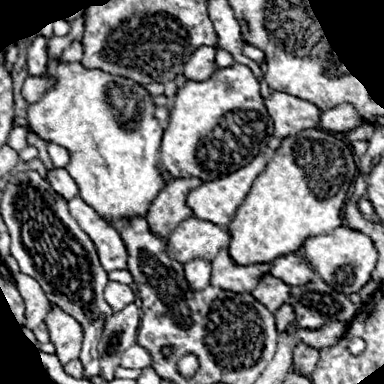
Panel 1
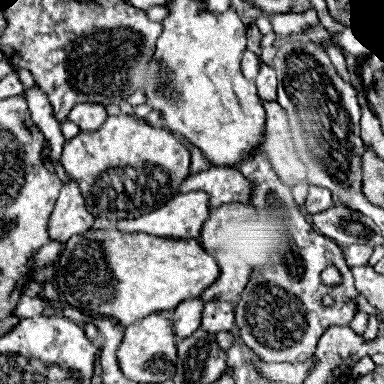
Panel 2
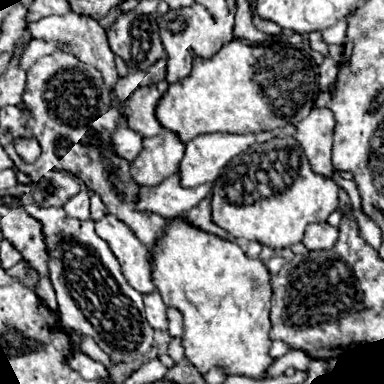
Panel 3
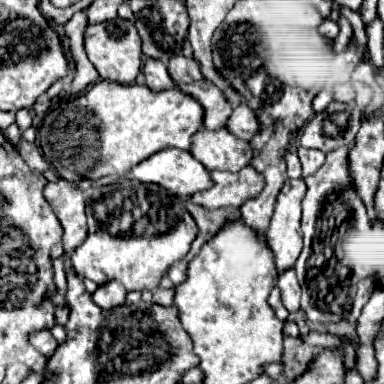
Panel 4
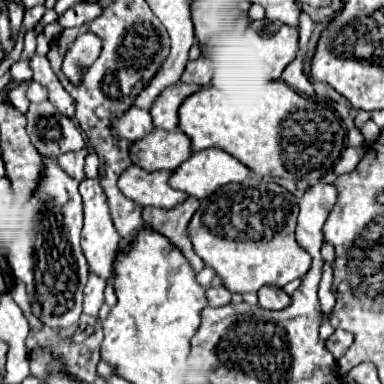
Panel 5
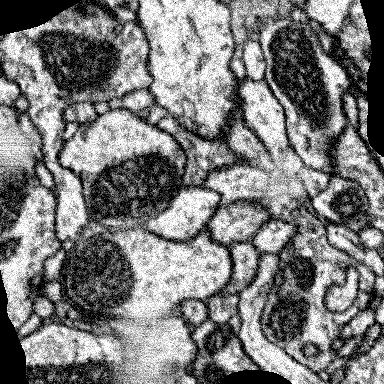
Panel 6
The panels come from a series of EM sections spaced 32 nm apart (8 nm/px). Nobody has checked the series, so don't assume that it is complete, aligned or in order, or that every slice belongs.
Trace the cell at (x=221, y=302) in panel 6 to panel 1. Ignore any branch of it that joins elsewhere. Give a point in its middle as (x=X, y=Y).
(x=272, y=290)

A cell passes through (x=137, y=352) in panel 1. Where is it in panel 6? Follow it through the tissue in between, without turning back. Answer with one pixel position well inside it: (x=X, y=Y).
(x=370, y=237)

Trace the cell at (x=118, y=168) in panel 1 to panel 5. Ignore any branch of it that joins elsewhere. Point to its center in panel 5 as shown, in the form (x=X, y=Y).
(x=147, y=338)

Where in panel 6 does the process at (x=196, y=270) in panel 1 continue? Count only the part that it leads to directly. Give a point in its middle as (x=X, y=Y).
(x=273, y=235)

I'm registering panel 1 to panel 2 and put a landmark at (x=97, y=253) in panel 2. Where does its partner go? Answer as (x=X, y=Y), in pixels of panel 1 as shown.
(x=299, y=158)

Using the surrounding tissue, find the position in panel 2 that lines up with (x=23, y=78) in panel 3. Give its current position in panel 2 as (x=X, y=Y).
(x=321, y=347)

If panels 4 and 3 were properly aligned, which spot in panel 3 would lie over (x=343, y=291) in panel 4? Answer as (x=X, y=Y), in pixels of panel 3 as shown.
(x=111, y=341)

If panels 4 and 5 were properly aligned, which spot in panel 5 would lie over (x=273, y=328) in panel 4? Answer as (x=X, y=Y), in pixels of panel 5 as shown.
(x=110, y=328)

